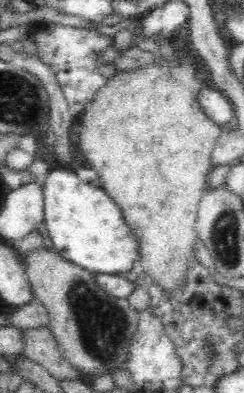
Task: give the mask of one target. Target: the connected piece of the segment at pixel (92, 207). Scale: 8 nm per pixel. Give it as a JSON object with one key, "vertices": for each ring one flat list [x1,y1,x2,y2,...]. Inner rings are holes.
{"vertices":[[52,168,44,178,44,220,53,249,64,260,93,273,123,275,138,260,138,243,122,211,106,191,80,182,74,172]]}

